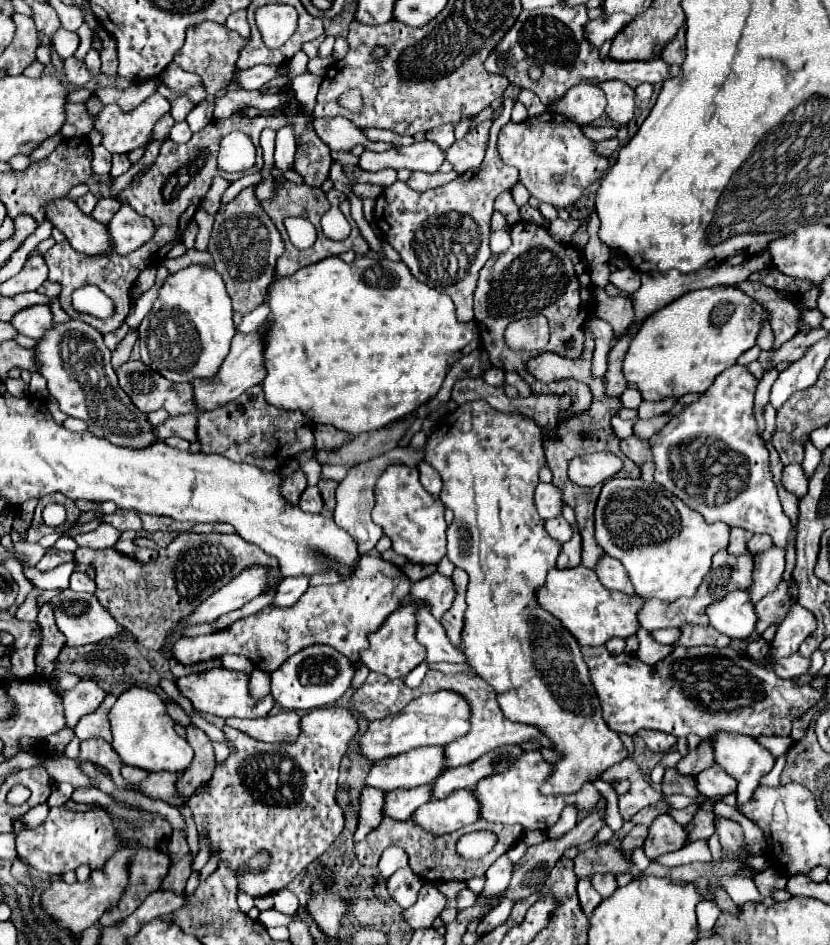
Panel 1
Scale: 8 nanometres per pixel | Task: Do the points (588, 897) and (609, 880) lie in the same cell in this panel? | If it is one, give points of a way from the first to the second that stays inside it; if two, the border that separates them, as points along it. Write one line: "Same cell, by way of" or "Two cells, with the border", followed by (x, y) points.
Two cells, with the border (590, 878), (593, 889), (595, 889), (595, 891), (597, 891), (597, 893), (601, 895), (602, 900)

